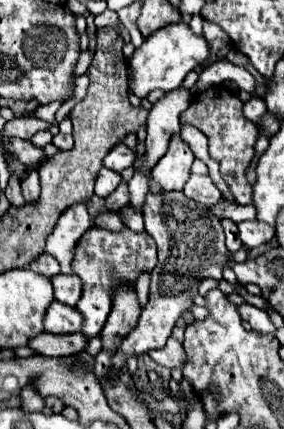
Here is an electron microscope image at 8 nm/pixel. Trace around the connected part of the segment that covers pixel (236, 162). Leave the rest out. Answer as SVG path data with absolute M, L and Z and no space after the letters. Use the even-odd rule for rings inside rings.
M213 86L209 90L201 92L189 104L189 108L181 114L181 120L199 128L207 136L209 156L219 162L221 176L229 184L235 200L239 204L249 204L253 198L253 188L249 186L249 182L245 178L245 170L247 170L251 158L255 156L255 142L257 142L259 130L251 120L247 120L243 116L243 102L237 98L237 94L233 94L225 86Z

